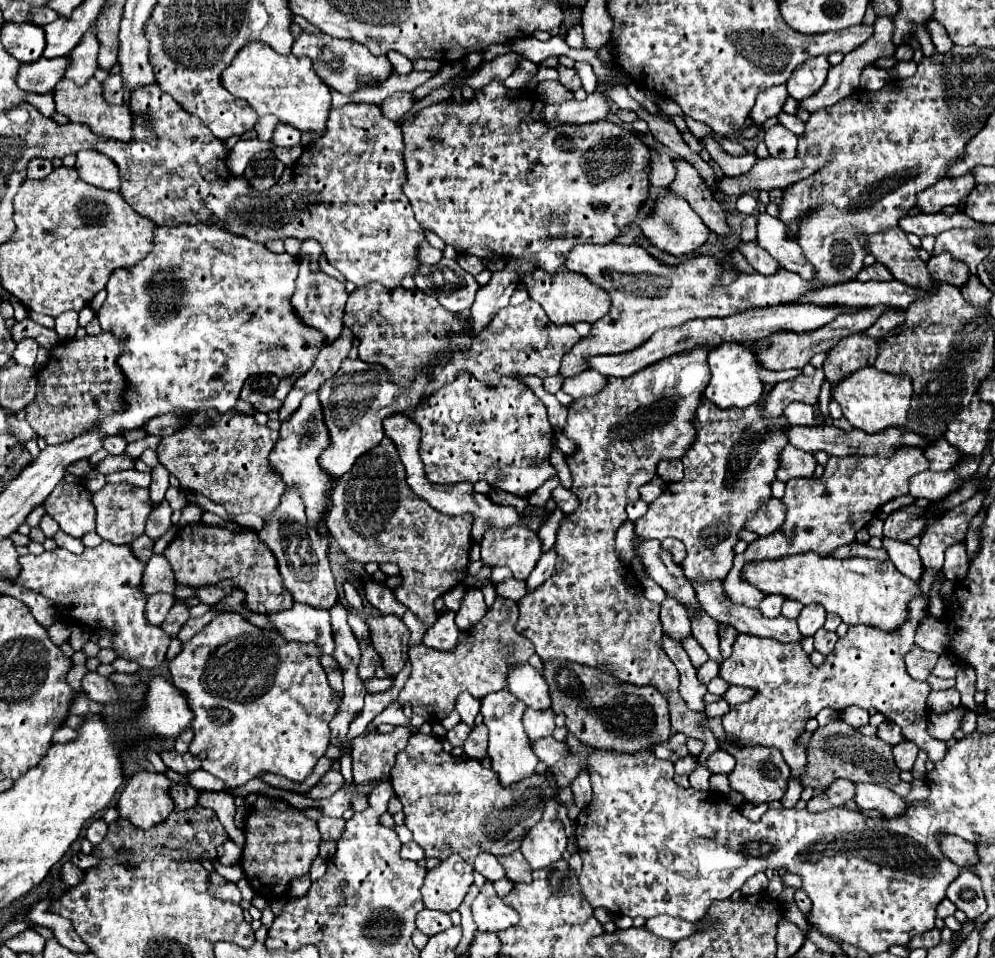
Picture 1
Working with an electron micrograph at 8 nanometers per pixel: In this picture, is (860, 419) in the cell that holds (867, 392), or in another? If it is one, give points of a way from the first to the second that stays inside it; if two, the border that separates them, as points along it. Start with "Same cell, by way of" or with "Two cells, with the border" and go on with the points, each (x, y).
Same cell, by way of (873, 400), (861, 413)

